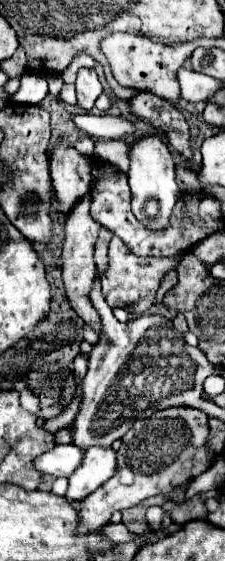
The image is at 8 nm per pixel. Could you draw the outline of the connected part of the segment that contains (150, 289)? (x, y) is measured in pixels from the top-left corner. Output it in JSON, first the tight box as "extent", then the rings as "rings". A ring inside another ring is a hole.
{"extent":[102,236,180,316],"rings":[[[112,236],[109,243],[108,270],[102,276],[102,292],[106,296],[106,302],[110,304],[110,308],[124,308],[134,316],[144,314],[154,304],[156,292],[166,272],[174,270],[178,264],[180,264],[180,256],[138,257],[130,252],[130,248],[126,248],[126,244],[118,236]]]}

